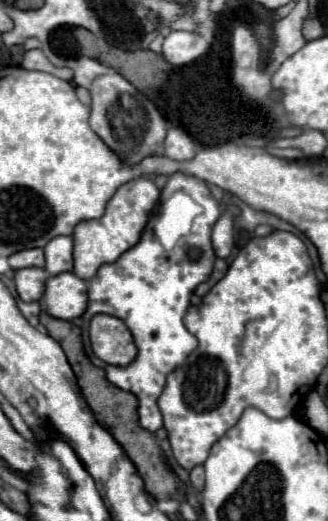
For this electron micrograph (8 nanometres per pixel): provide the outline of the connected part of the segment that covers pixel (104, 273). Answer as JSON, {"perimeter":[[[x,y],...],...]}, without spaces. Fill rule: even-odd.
{"perimeter":[[[177,172],[169,178],[167,186],[161,192],[161,198],[169,198],[177,190],[187,192],[197,204],[203,206],[203,214],[197,216],[197,224],[193,224],[191,234],[181,238],[173,250],[163,250],[161,242],[151,232],[145,232],[147,242],[153,242],[153,248],[141,248],[141,240],[139,240],[139,244],[127,250],[117,262],[101,266],[89,282],[89,290],[87,290],[89,306],[81,316],[83,344],[89,358],[93,356],[93,352],[87,346],[89,344],[87,326],[89,326],[89,318],[93,318],[95,314],[111,314],[115,318],[121,318],[129,326],[129,330],[133,330],[133,338],[139,350],[133,364],[125,368],[117,368],[99,362],[99,368],[105,370],[105,376],[111,384],[137,396],[139,424],[149,432],[155,432],[163,426],[161,412],[157,408],[157,398],[165,386],[165,376],[169,374],[169,370],[175,370],[175,366],[179,366],[183,358],[189,356],[191,350],[197,348],[197,338],[193,338],[193,334],[189,334],[189,330],[185,328],[183,316],[189,306],[193,290],[201,282],[205,282],[213,270],[215,254],[211,248],[211,228],[221,216],[221,206],[213,198],[213,194],[209,192],[203,180]],[[193,248],[201,252],[197,260],[189,260],[187,256],[189,250]]]}

